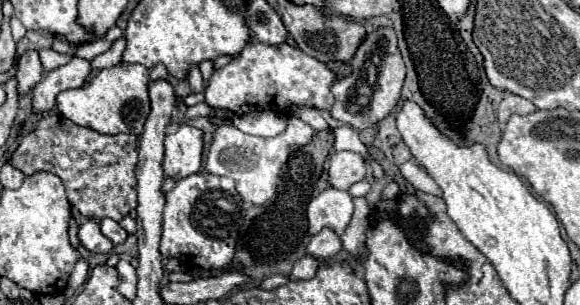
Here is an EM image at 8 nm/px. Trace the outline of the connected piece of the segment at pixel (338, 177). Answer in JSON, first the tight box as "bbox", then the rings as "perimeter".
{"bbox":[328,151,366,189],"perimeter":[[[334,151],[330,155],[328,167],[330,183],[336,189],[350,189],[356,181],[362,181],[366,175],[366,161],[362,155],[352,151]]]}

